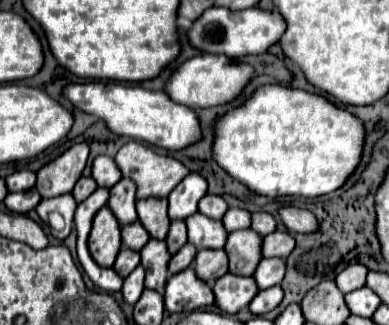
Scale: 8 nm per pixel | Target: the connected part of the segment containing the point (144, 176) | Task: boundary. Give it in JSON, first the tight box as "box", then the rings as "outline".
{"box":[115,141,189,199],"outline":[[[131,141],[117,151],[115,163],[123,177],[135,181],[137,199],[167,197],[173,187],[189,173],[187,167],[177,159],[157,155],[137,141]]]}

